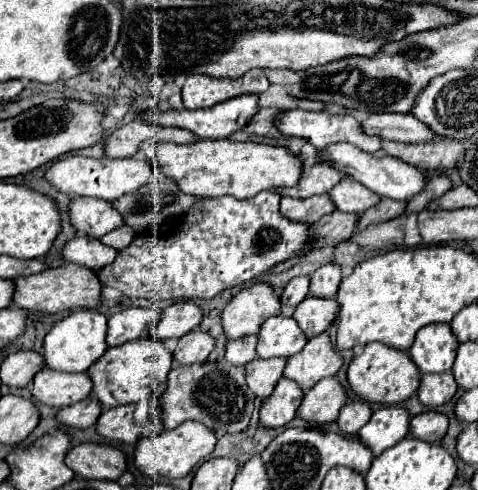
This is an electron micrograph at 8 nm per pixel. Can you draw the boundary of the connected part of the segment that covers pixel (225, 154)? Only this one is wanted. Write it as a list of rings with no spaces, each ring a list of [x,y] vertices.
[[[200,139],[192,145],[144,141],[140,151],[148,161],[164,167],[166,177],[174,179],[184,193],[196,197],[232,195],[236,199],[250,199],[266,189],[296,187],[302,173],[302,161],[290,149],[258,143],[234,143],[228,139]]]

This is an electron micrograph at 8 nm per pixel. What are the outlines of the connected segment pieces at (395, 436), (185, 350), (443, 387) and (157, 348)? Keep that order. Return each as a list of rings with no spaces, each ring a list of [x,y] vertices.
[[[384,407],[374,411],[370,421],[358,431],[358,441],[368,447],[374,457],[394,447],[408,435],[410,415],[402,407]]]
[[[190,331],[178,339],[178,347],[174,349],[176,365],[194,365],[204,363],[214,349],[214,337],[202,331]]]
[[[450,371],[446,373],[432,373],[422,375],[420,387],[418,387],[418,399],[428,409],[438,409],[446,405],[458,391],[458,385],[454,381],[454,375]]]
[[[136,339],[118,347],[108,347],[100,359],[86,371],[92,379],[92,393],[102,405],[102,409],[120,407],[128,403],[140,403],[156,391],[160,395],[166,389],[166,375],[172,365],[172,353],[168,353],[162,341],[152,339]]]

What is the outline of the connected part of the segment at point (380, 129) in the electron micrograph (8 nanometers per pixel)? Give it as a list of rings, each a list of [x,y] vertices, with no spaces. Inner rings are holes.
[[[372,113],[362,123],[362,127],[368,135],[378,135],[382,139],[394,139],[400,143],[424,143],[424,141],[440,139],[438,133],[428,129],[428,125],[424,125],[412,113],[408,113],[408,115]]]

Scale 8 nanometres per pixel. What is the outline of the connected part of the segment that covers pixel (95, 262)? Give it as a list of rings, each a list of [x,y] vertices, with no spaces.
[[[74,237],[64,247],[64,259],[70,263],[80,263],[88,269],[100,271],[104,265],[110,265],[118,255],[118,249],[104,245],[96,237]]]

